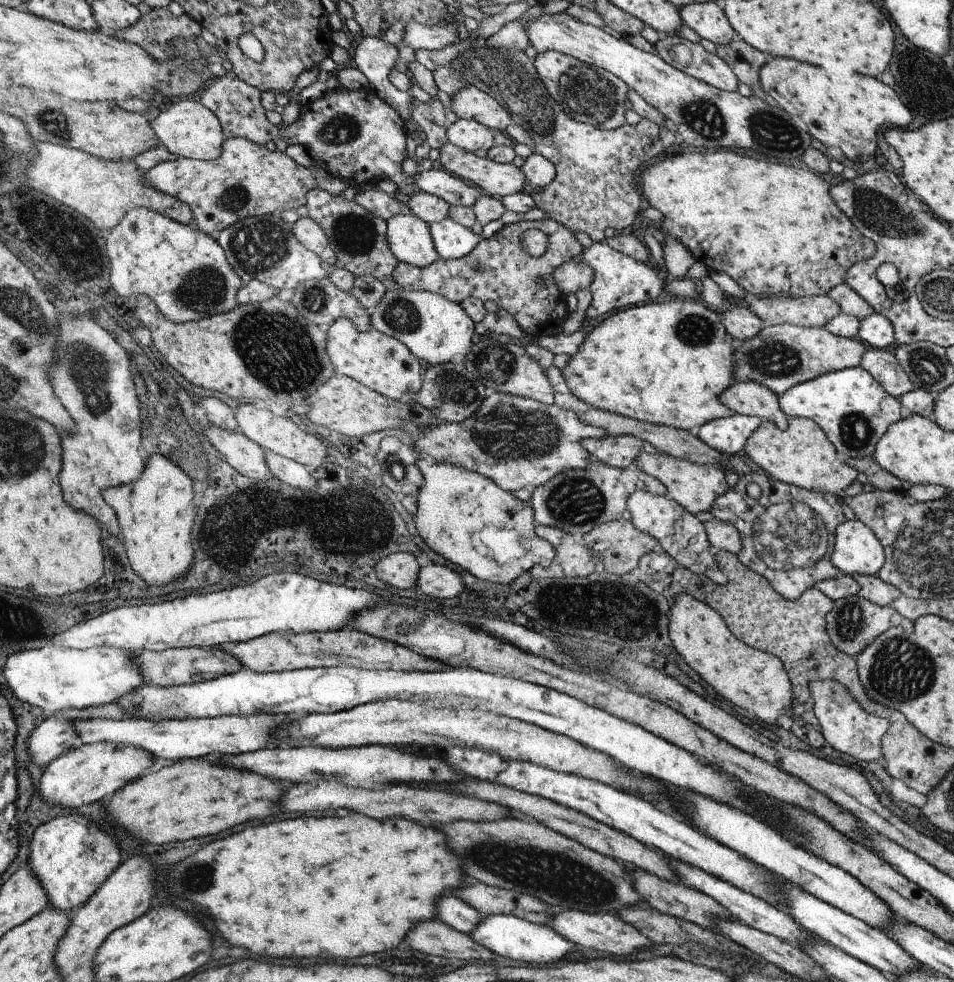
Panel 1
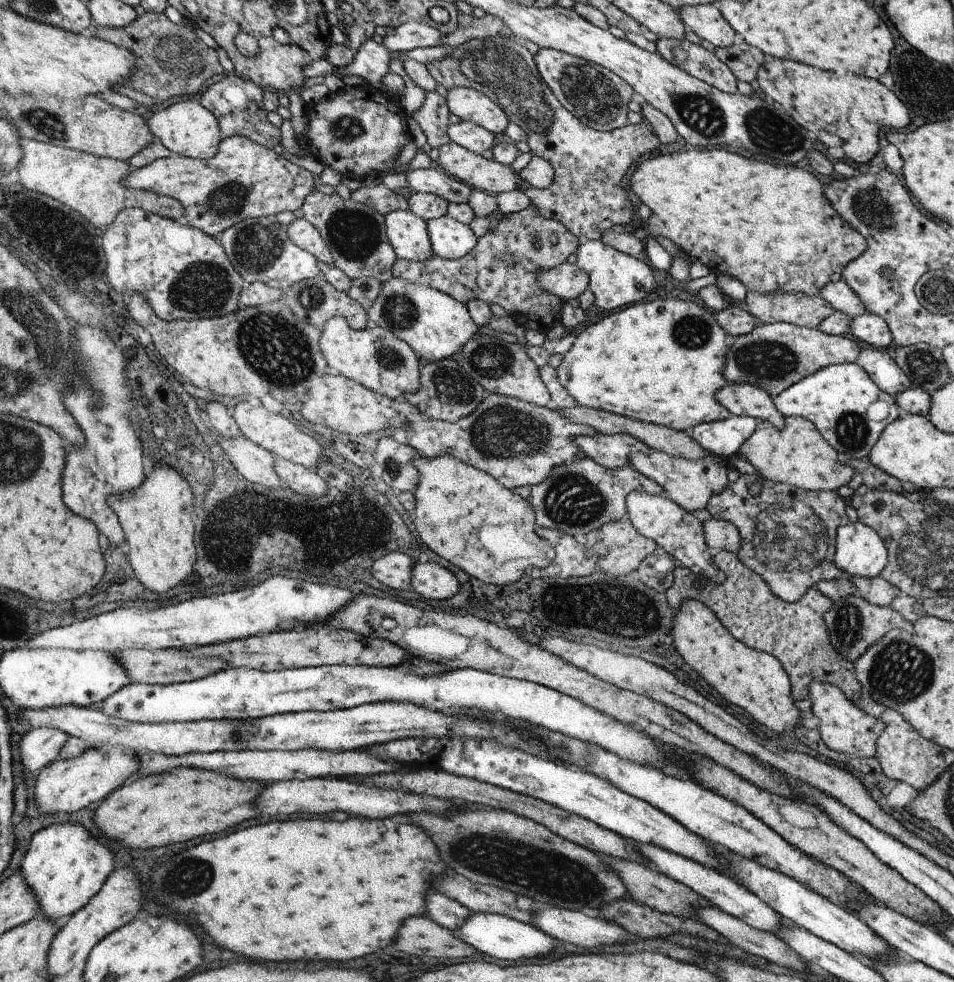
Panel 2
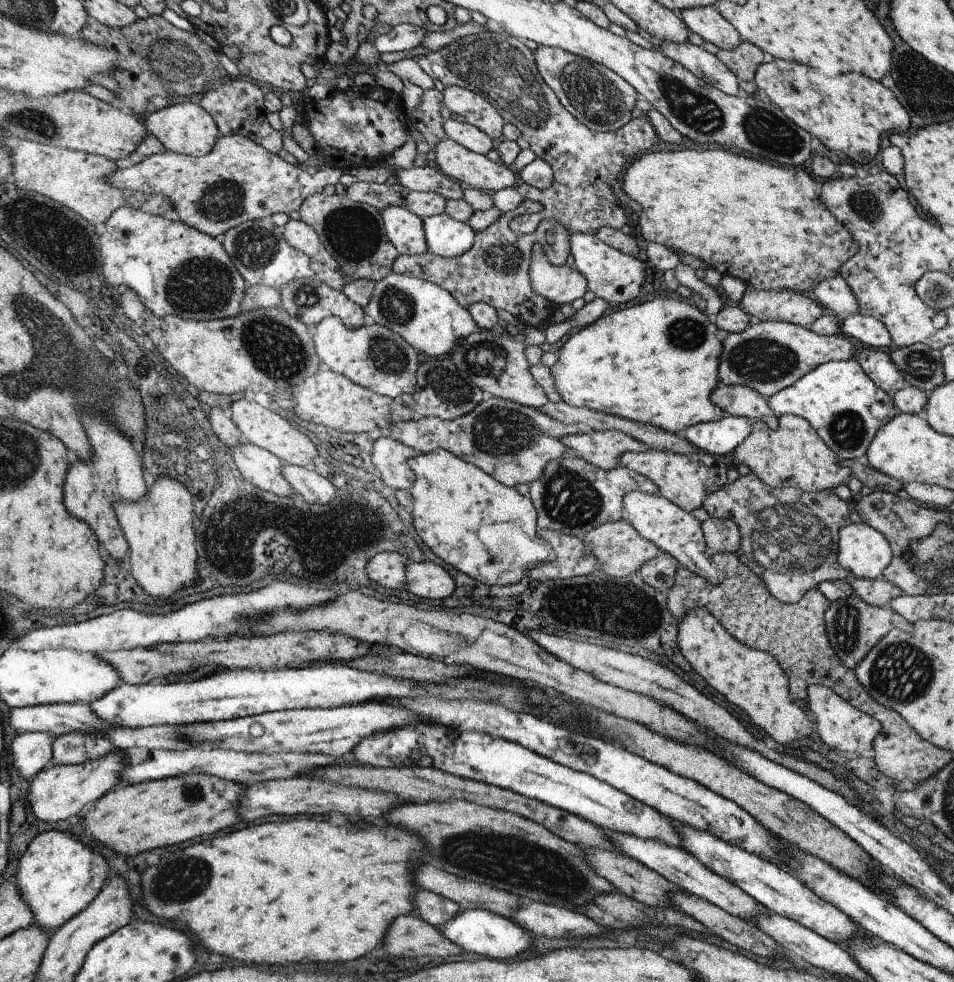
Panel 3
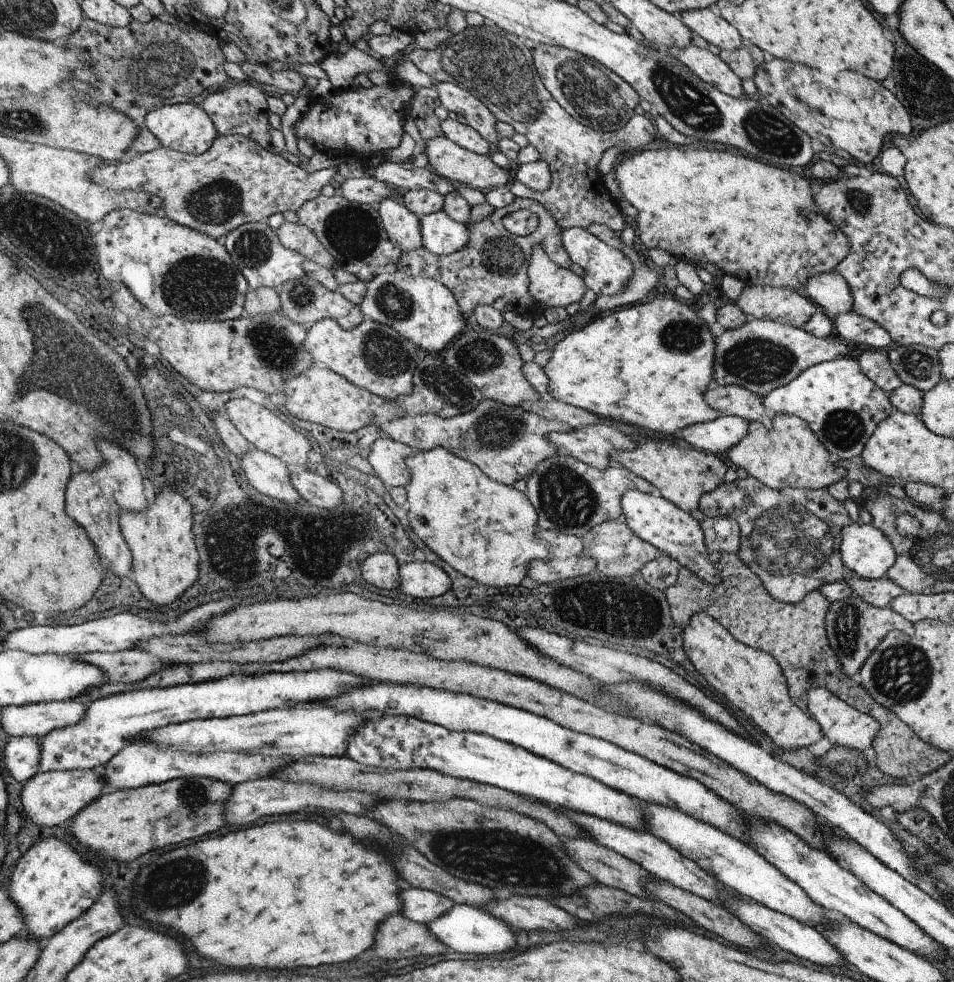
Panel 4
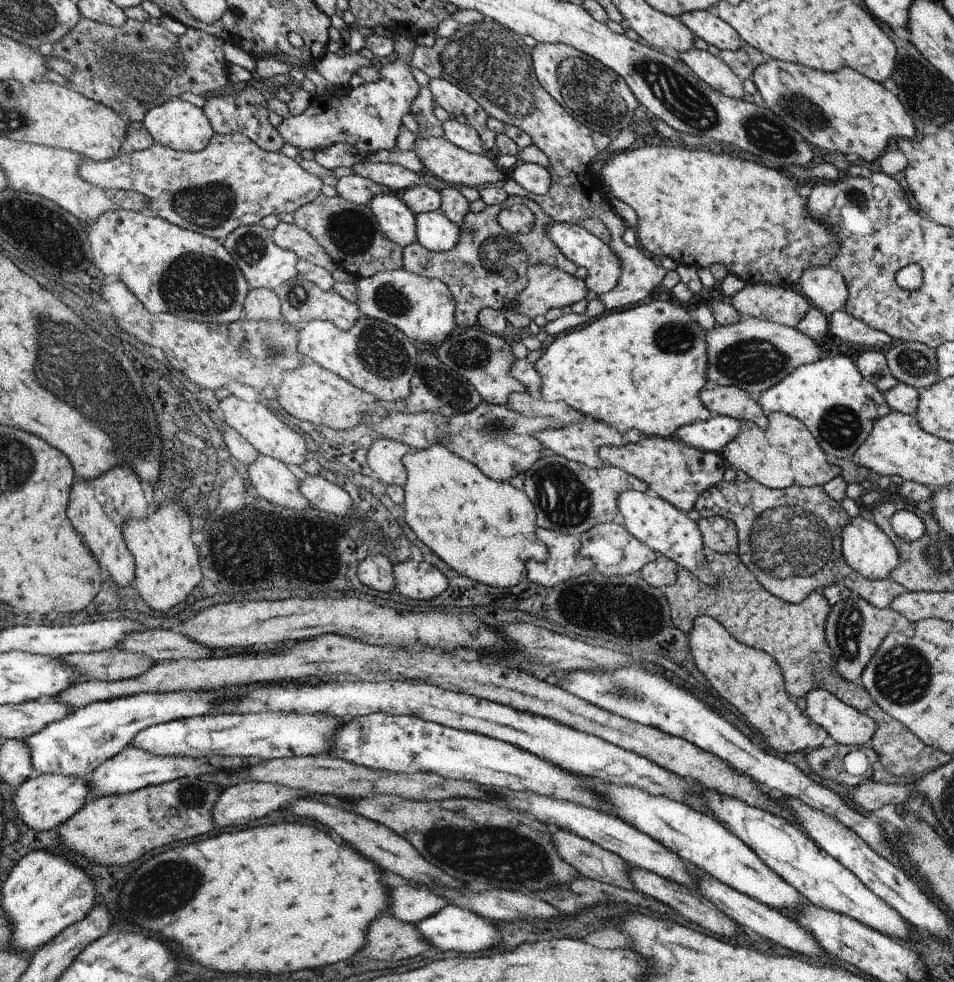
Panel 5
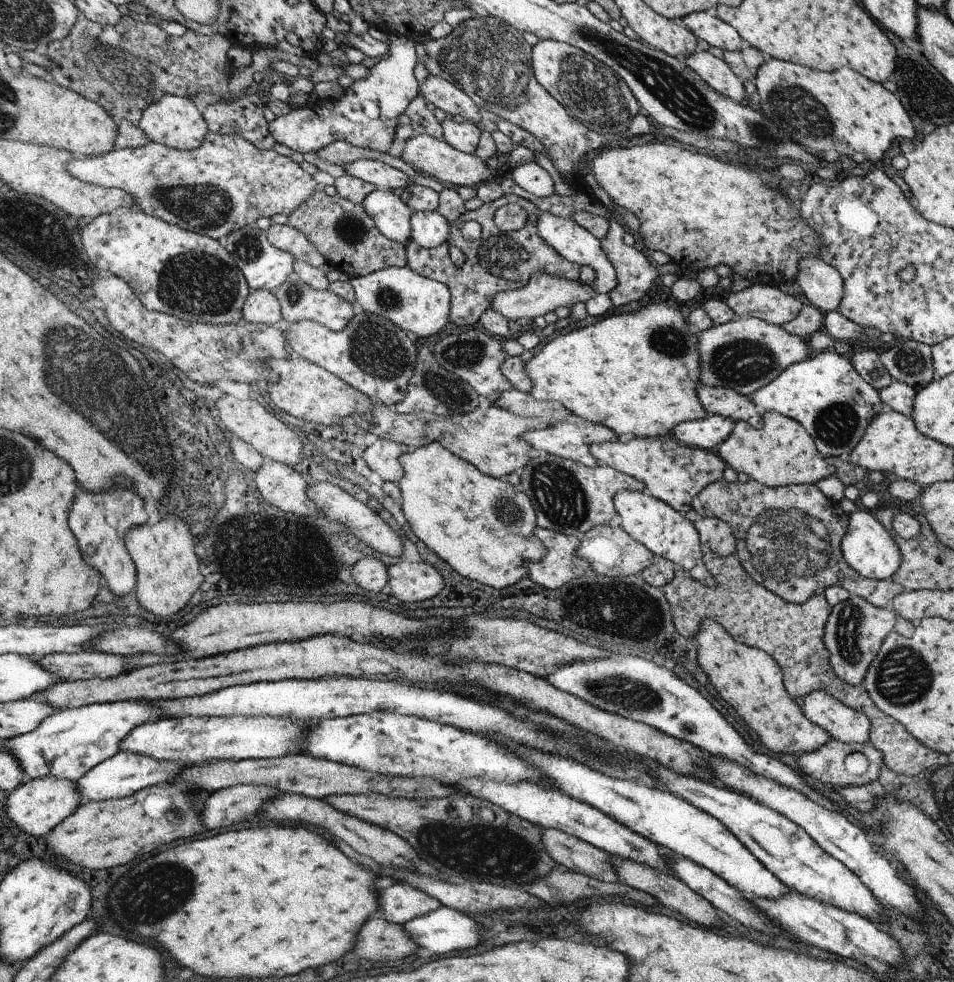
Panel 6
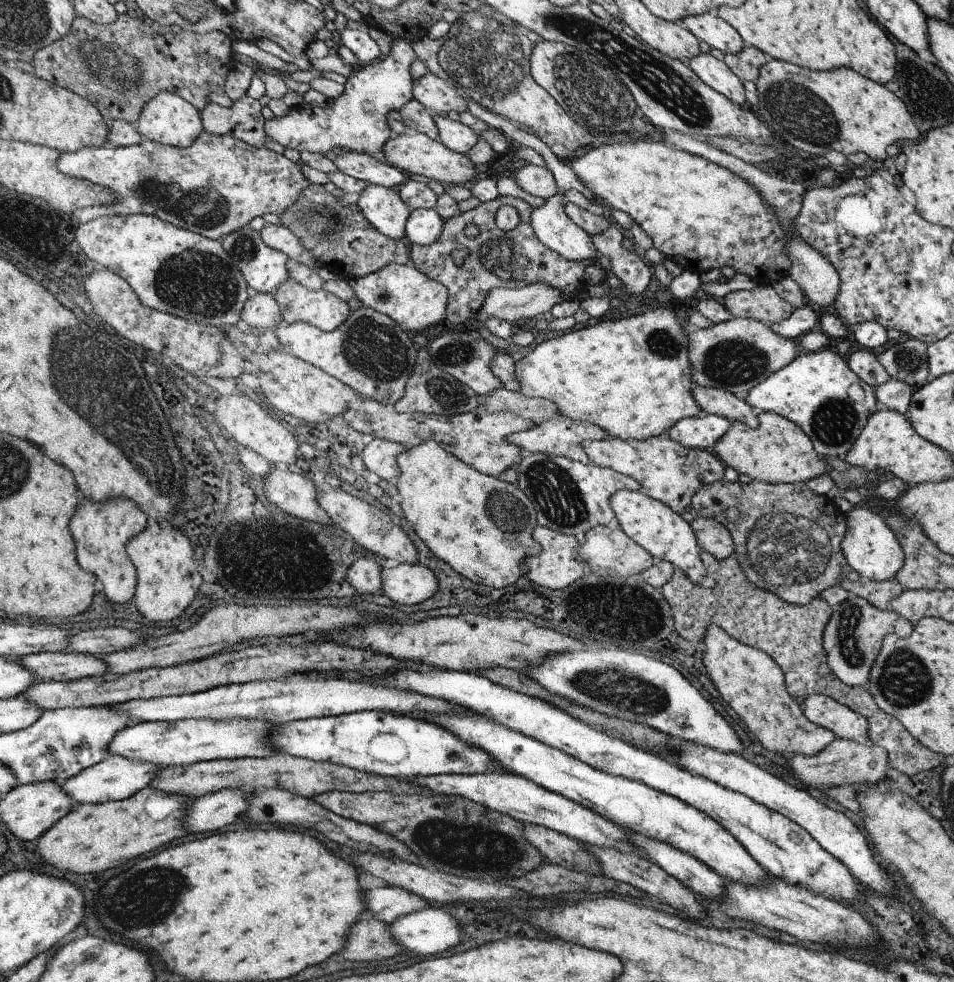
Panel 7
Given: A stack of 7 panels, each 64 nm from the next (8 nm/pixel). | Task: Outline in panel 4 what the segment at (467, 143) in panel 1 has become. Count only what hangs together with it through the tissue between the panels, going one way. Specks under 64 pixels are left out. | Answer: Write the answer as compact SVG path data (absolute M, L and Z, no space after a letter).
M449 116L441 121L441 129L447 139L476 154L485 155L493 149L492 144L477 130L474 130L468 123L462 124L457 117Z

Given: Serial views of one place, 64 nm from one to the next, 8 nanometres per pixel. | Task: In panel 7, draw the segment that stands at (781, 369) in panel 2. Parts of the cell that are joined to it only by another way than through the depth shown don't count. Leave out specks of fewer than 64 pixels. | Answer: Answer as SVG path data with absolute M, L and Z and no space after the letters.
M735 317L689 335L689 359L694 384L724 389L745 400L750 390L788 366L802 352L795 339L784 338L767 323Z

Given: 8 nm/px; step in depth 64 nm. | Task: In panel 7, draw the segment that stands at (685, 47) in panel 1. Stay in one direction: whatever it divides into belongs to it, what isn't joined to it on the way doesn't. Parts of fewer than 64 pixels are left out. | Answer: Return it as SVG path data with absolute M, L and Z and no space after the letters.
M698 53L688 60L687 65L710 88L729 98L735 105L743 106L745 102L744 85L742 81L711 53Z

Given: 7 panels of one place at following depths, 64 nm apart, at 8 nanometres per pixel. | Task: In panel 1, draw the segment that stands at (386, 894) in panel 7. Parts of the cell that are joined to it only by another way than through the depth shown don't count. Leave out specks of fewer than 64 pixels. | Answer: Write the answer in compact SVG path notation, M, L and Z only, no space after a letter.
M454 894L439 898L436 908L436 920L440 920L444 924L450 925L453 929L469 935L486 918L471 904L464 902Z

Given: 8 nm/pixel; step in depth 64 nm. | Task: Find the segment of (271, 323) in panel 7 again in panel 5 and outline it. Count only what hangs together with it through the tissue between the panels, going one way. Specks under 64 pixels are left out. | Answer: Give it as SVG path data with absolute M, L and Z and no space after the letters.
M267 288L250 289L245 301L244 316L248 320L273 321L282 318L281 300L277 291Z

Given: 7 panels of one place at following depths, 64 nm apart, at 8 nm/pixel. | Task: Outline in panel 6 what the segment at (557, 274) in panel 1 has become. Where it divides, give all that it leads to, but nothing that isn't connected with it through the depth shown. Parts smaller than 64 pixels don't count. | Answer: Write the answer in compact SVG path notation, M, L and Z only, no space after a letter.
M536 272L529 278L528 284L522 288L502 291L494 295L491 308L504 315L507 320L528 318L533 322L534 318L544 316L547 312L554 311L558 306L571 306L576 302L586 302L596 295L592 287L582 281L568 281L567 278Z

